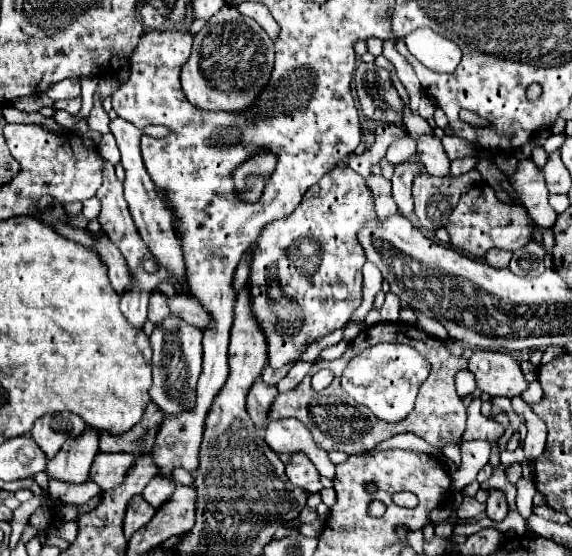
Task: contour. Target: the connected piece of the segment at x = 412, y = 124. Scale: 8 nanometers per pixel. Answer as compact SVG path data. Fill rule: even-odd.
M405 107L405 127L407 127L409 135L411 135L415 141L417 141L421 135L433 135L431 125L429 125L423 117L419 117L419 115L411 115L407 107Z

